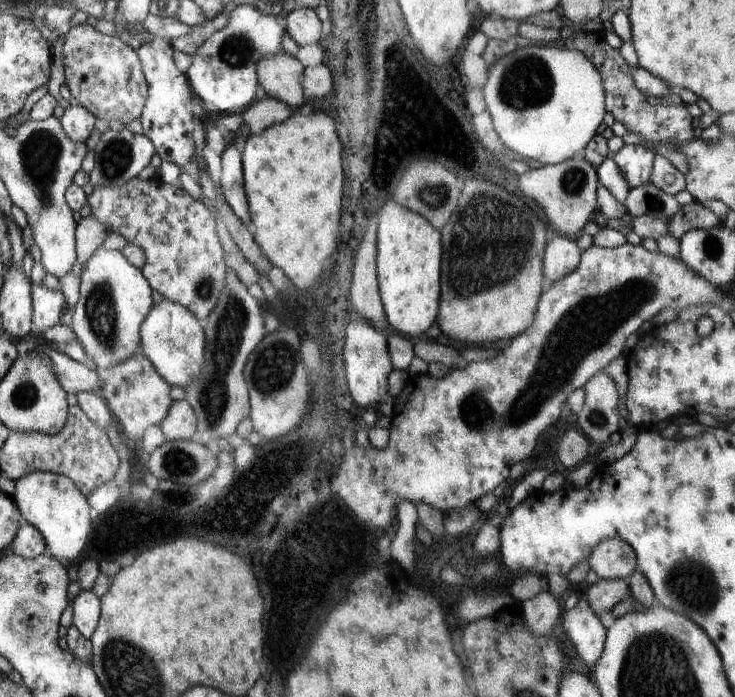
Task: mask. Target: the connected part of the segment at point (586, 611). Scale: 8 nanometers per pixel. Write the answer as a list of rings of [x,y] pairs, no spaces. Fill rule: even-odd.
[[[580,597],[574,608],[565,611],[561,623],[578,658],[586,666],[593,667],[602,656],[607,630],[590,608],[587,599]]]

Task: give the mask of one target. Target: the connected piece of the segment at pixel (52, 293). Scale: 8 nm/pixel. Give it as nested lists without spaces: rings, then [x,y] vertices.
[[[31,284],[34,329],[41,330],[58,325],[60,316],[67,308],[67,302],[60,291]]]

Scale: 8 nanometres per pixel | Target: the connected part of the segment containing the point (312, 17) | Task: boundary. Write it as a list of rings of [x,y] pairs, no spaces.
[[[298,7],[287,14],[285,31],[300,47],[320,42],[322,34],[320,20],[316,11],[306,7]]]

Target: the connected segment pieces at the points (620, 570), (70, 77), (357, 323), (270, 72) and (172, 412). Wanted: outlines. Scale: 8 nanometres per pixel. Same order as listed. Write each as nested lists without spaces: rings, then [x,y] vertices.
[[[619,538],[598,543],[587,560],[600,579],[627,581],[638,570],[635,550]]]
[[[84,23],[74,24],[66,30],[63,43],[63,65],[65,70],[65,83],[69,87],[71,96],[86,107],[97,120],[118,120],[127,124],[131,120],[138,120],[141,117],[144,103],[147,99],[147,84],[142,72],[141,62],[138,53],[122,41],[119,37],[102,34],[92,25]]]
[[[356,315],[352,316],[344,336],[344,371],[347,390],[352,401],[362,408],[376,408],[386,421],[391,419],[394,414],[396,398],[388,393],[388,375],[393,368],[385,336],[382,335],[380,328],[374,328],[366,319]]]
[[[286,51],[261,58],[256,63],[259,84],[269,97],[281,100],[288,106],[300,108],[306,103],[306,94],[301,79],[305,66]]]
[[[179,394],[172,401],[159,426],[167,441],[191,440],[196,433],[196,413],[190,404],[186,402],[186,399]]]

